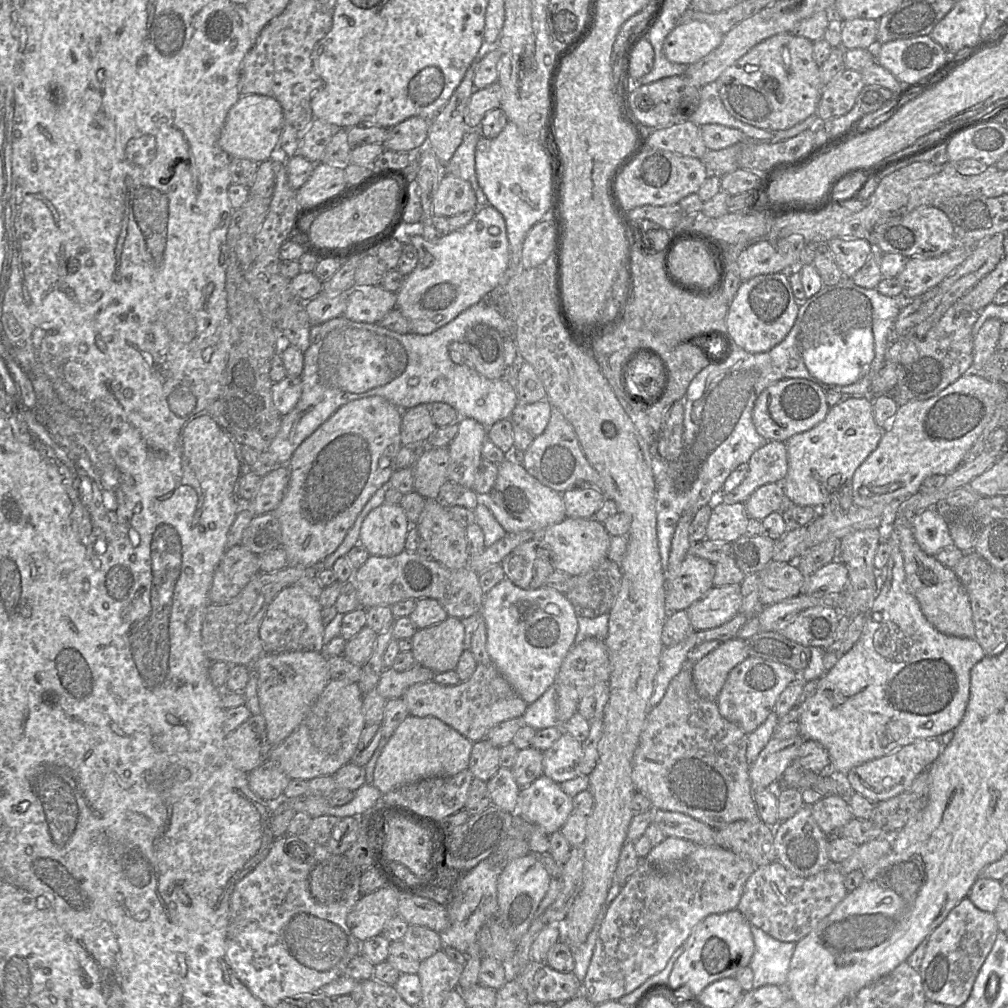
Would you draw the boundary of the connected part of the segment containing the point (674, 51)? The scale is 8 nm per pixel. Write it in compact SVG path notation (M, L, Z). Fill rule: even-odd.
M693 20L678 24L665 38L666 58L678 64L691 65L716 49L723 34L706 22Z

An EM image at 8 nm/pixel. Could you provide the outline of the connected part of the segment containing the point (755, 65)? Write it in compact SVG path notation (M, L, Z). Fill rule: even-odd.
M791 32L780 33L774 36L767 38L766 40L760 42L755 45L752 49L750 49L744 56L738 59L735 63L729 66L717 79L718 91L720 98L726 108L726 110L736 119L749 124L751 126L765 129L769 131L779 131L785 130L795 126L796 124L804 121L811 115L817 114L818 104L820 102L823 90L823 84L821 81L821 72L820 67L816 63L814 58L814 42L811 40L801 37L795 36Z

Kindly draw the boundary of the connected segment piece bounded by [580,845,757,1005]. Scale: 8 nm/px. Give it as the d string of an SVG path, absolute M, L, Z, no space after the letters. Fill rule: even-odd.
M697 845L684 862L651 865L641 858L634 873L605 911L580 994L597 1005L610 1000L617 1001L638 988L666 966L677 947L685 943L693 927L700 921L708 915L737 908L744 885L756 868L750 860L717 845Z

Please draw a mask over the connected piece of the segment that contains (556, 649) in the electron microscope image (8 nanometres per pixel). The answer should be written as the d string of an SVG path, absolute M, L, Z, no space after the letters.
M505 577L485 594L481 616L487 628L486 647L491 663L527 705L535 702L554 684L562 661L575 644L578 621L573 605L565 594L551 587L525 590Z

